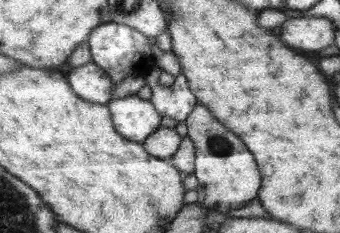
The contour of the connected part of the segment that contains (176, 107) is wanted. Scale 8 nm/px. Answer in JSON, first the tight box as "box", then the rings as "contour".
{"box":[144,65,197,121],"contour":[[[153,65],[144,78],[145,84],[149,85],[152,90],[150,102],[162,117],[166,115],[166,117],[184,121],[191,115],[197,104],[196,96],[192,93],[188,80],[182,73],[175,76],[174,83],[169,88],[165,88],[159,82],[161,70]]]}

